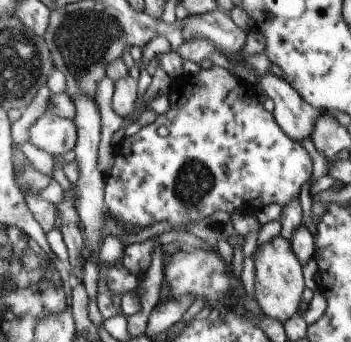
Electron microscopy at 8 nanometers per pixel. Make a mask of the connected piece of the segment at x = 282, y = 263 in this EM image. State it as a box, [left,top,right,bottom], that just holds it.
[250,235,303,324]

